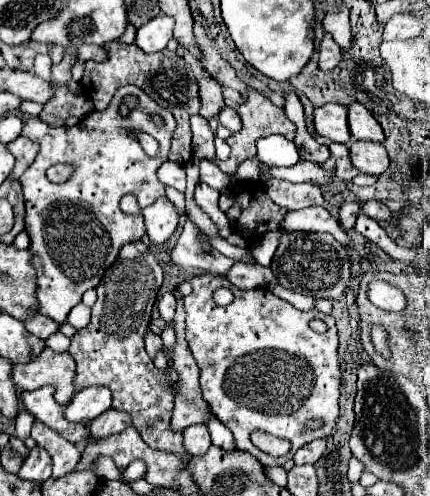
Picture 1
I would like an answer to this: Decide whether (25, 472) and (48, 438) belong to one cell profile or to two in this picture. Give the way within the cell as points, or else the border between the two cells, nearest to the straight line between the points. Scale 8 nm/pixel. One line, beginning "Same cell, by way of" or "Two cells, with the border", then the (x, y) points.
Two cells, with the border (37, 444), (40, 447), (43, 447), (46, 451), (48, 451), (49, 456), (52, 458), (52, 476)

